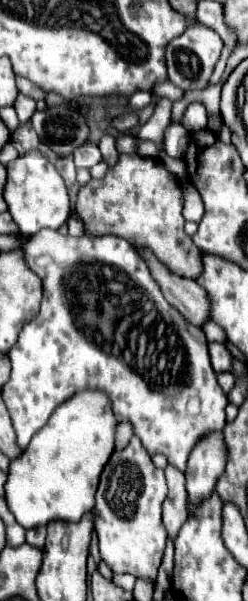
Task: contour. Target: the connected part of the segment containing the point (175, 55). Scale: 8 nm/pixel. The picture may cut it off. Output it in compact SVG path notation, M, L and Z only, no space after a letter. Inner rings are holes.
M194 22L190 24L184 34L180 34L178 38L170 40L166 46L166 68L168 68L168 80L182 88L182 90L204 90L208 84L208 78L220 58L220 52L224 48L224 42L220 40L220 36L216 32L212 32L212 28Z

